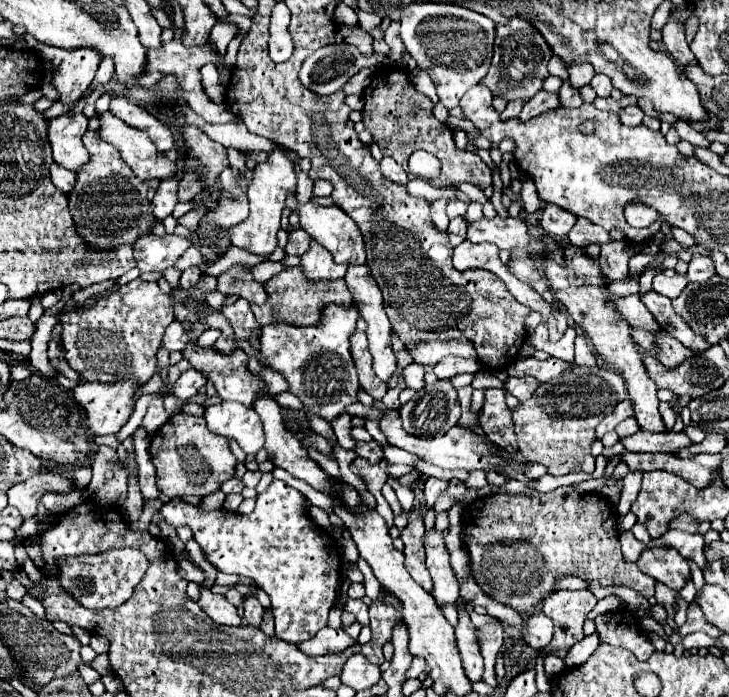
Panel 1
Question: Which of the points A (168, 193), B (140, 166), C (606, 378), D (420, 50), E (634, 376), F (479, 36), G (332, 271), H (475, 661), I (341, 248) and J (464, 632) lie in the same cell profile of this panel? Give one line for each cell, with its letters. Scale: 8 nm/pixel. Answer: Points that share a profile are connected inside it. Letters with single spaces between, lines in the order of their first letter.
A
B
C
D F
E
G
H J
I

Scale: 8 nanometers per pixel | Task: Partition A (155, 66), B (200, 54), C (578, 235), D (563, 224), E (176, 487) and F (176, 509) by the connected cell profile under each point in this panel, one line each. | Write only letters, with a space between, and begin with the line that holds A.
A B
C
D
E
F

